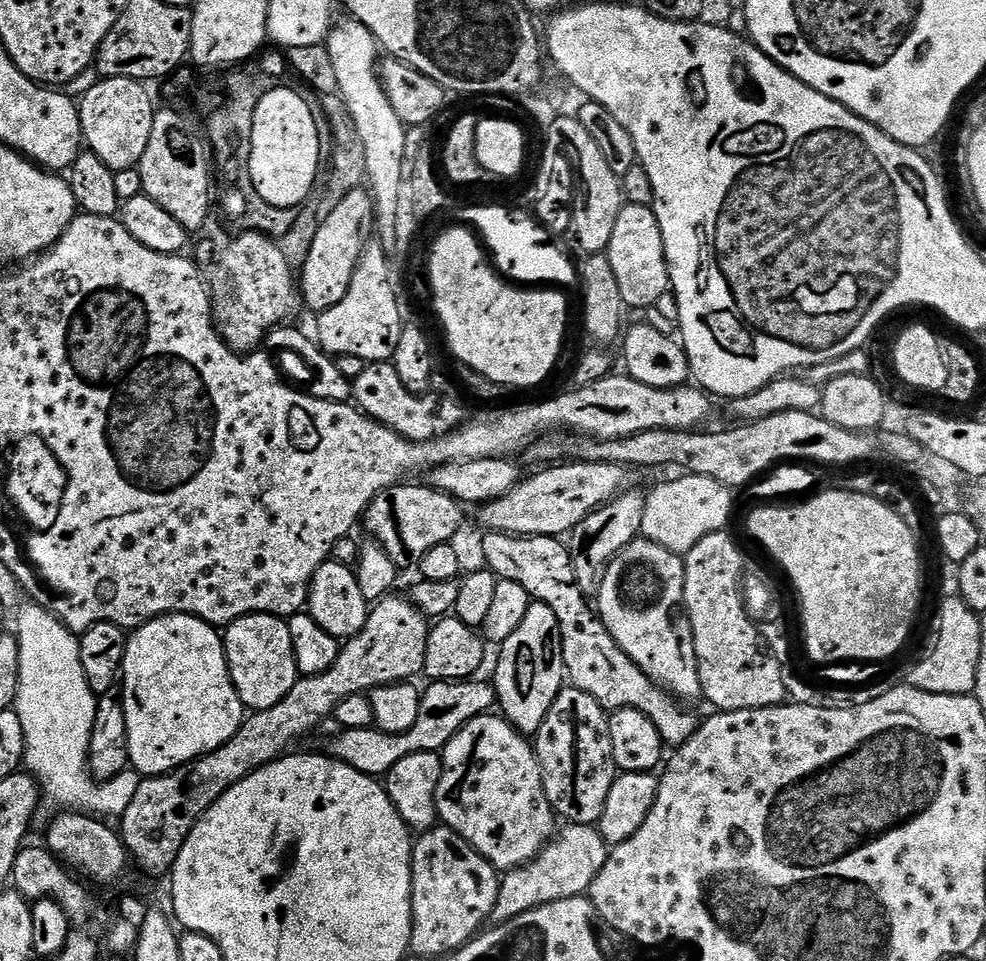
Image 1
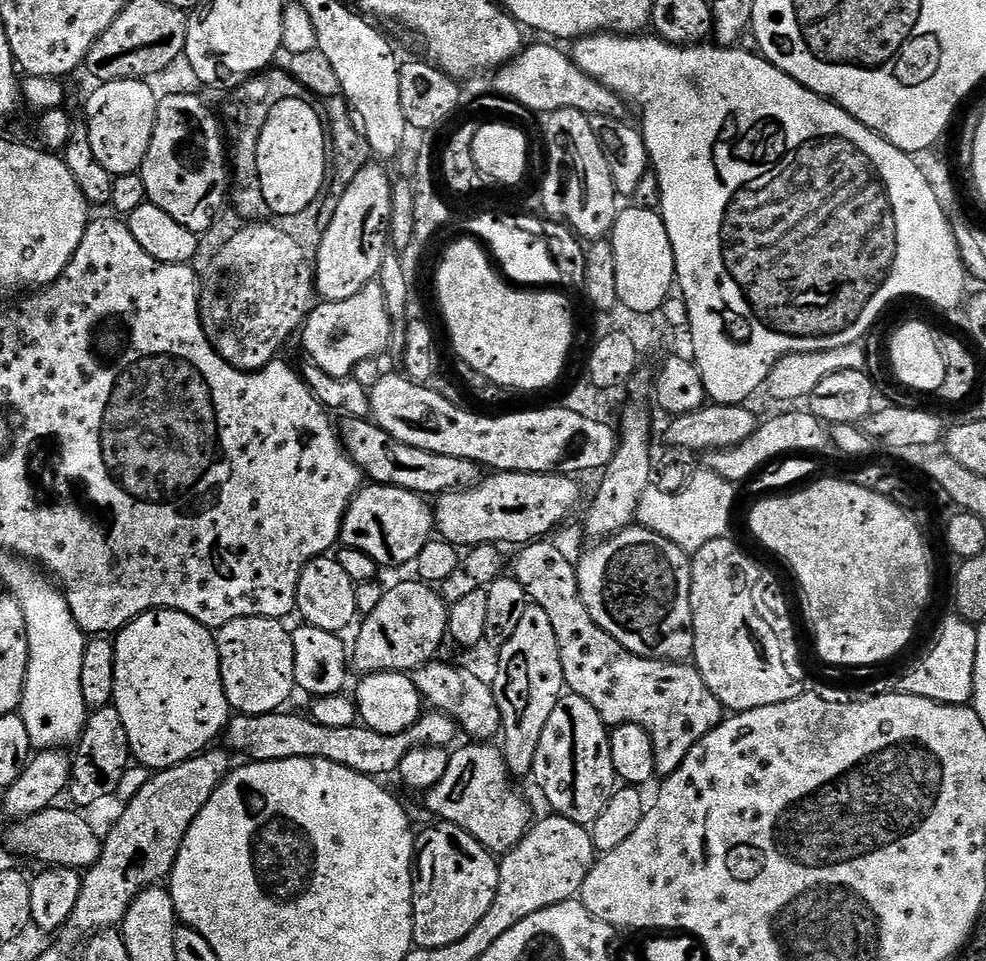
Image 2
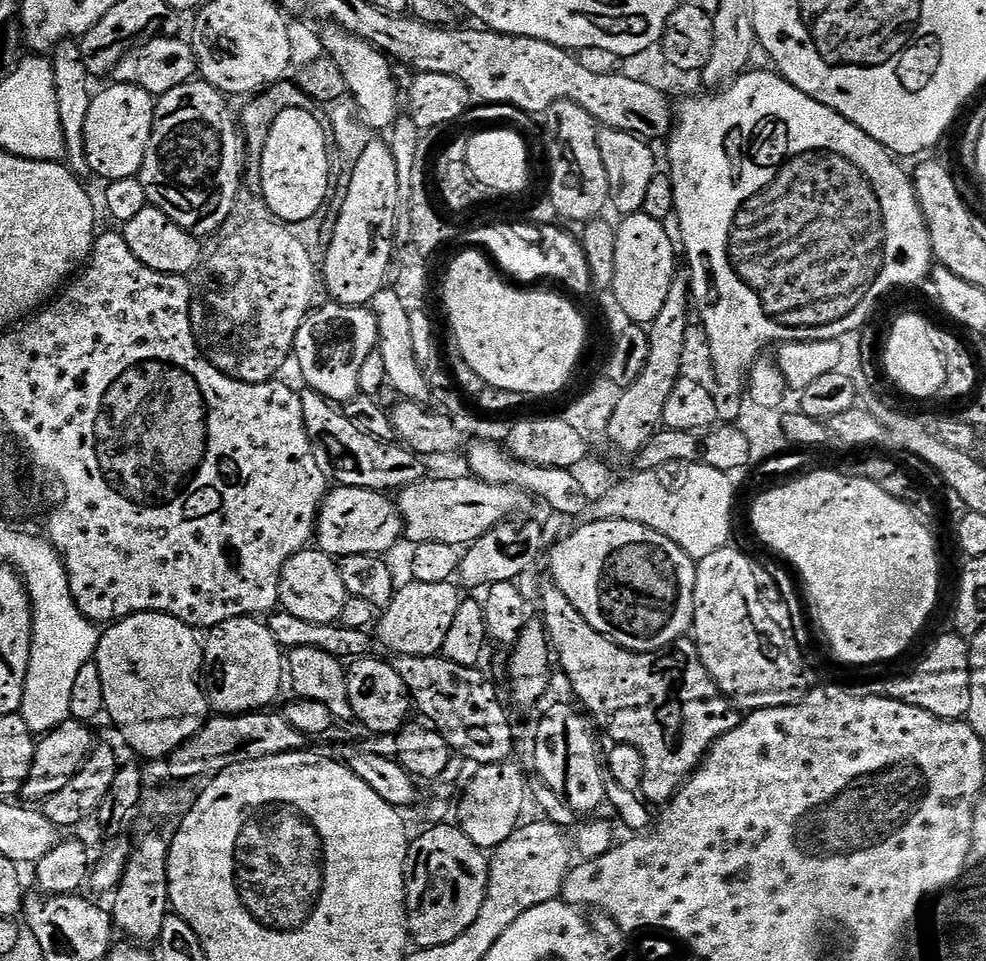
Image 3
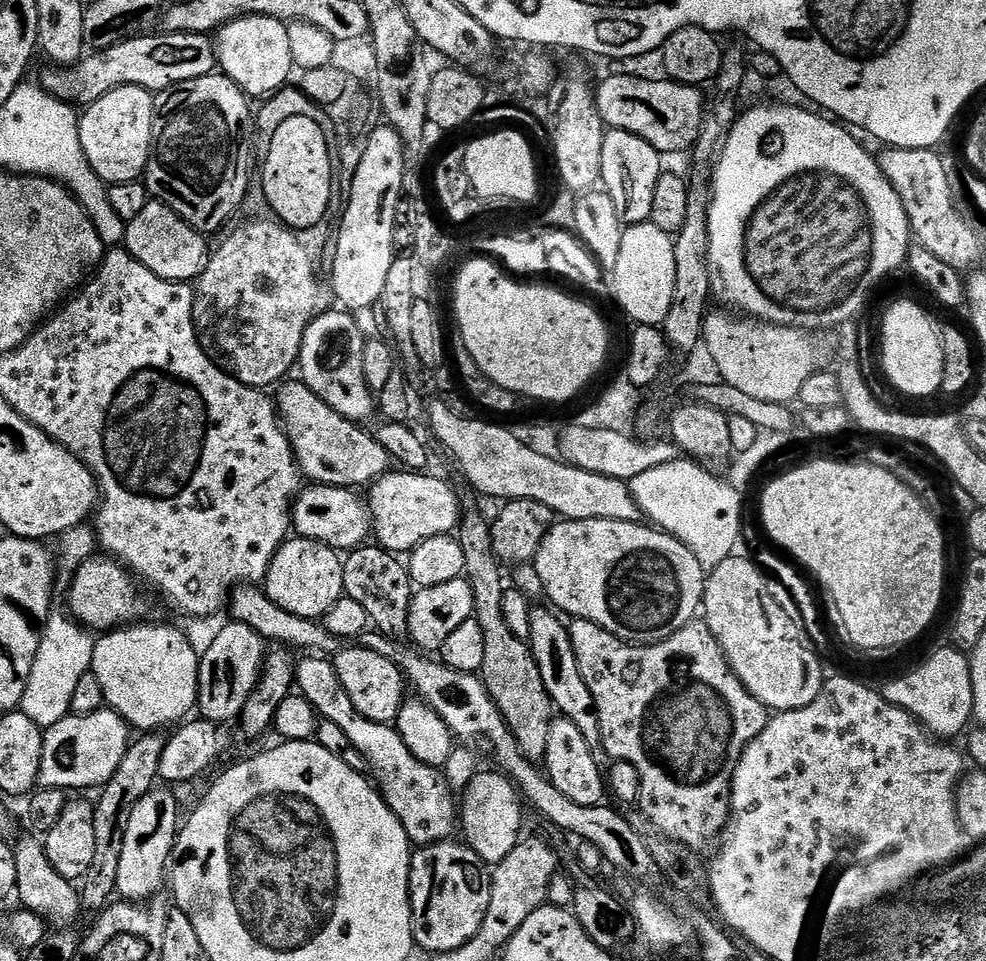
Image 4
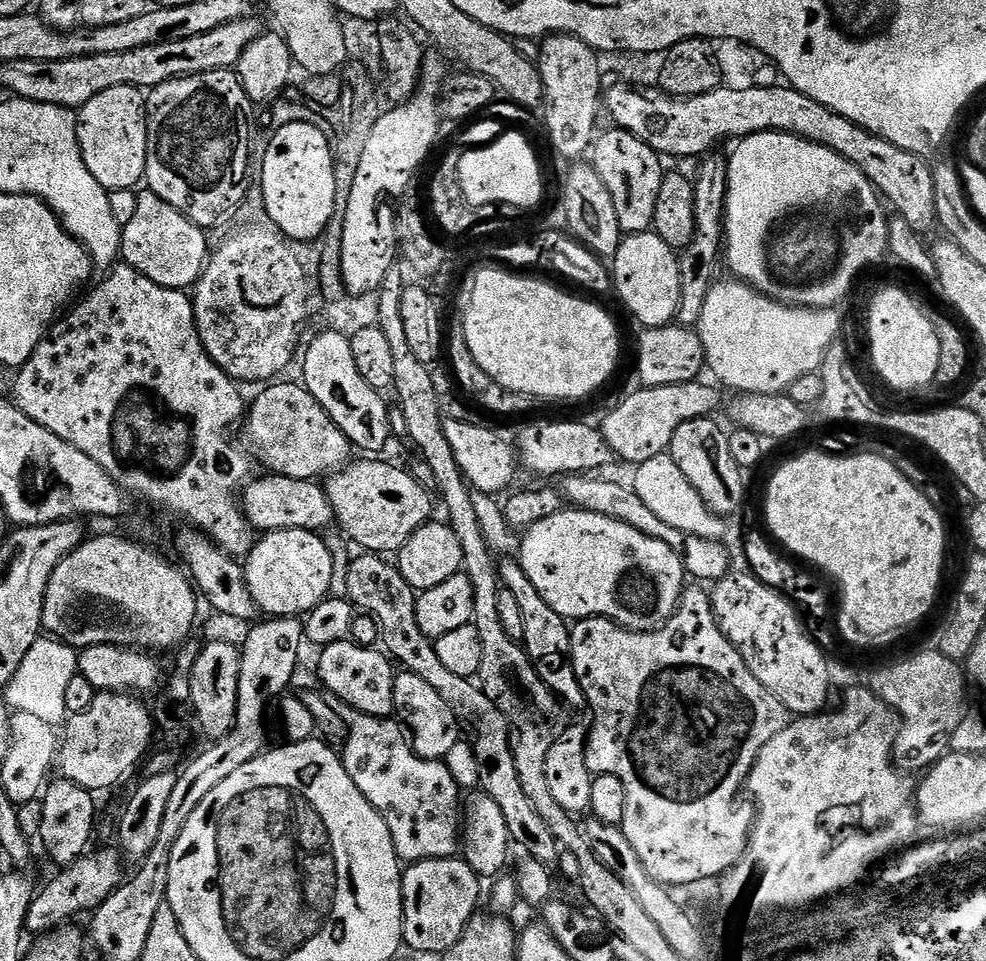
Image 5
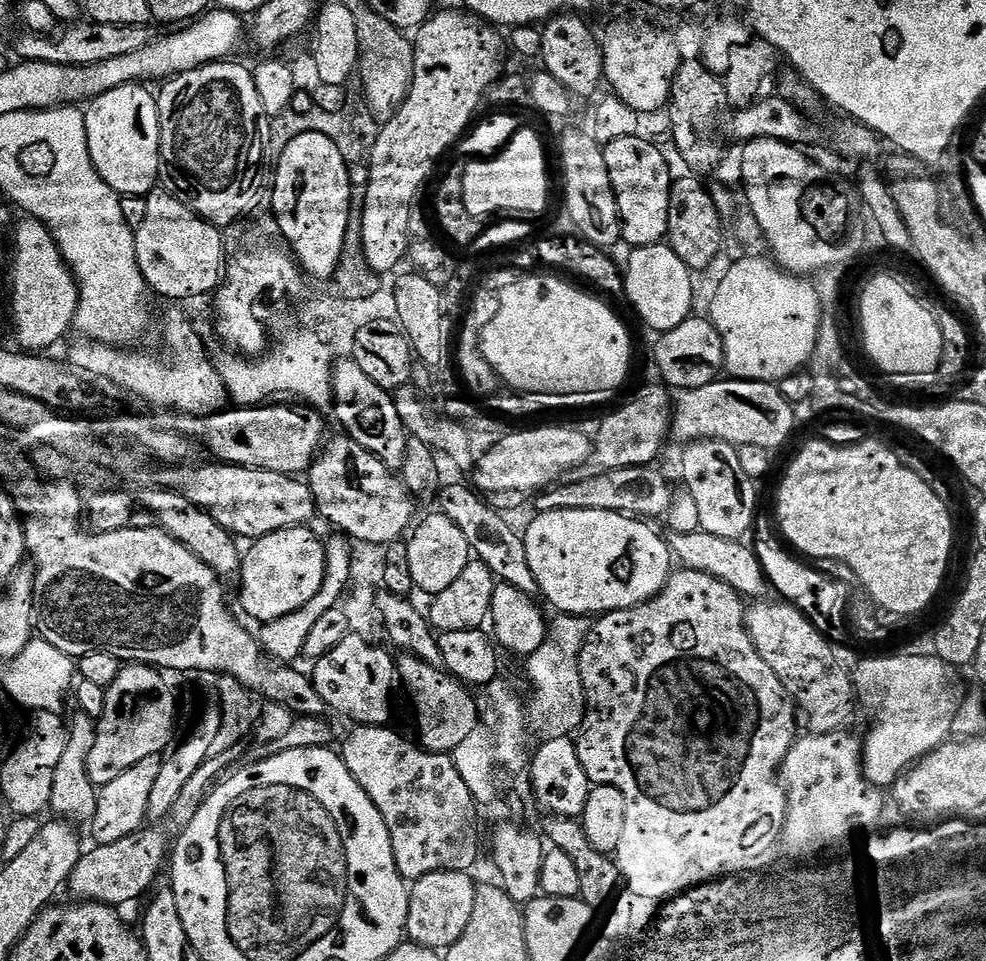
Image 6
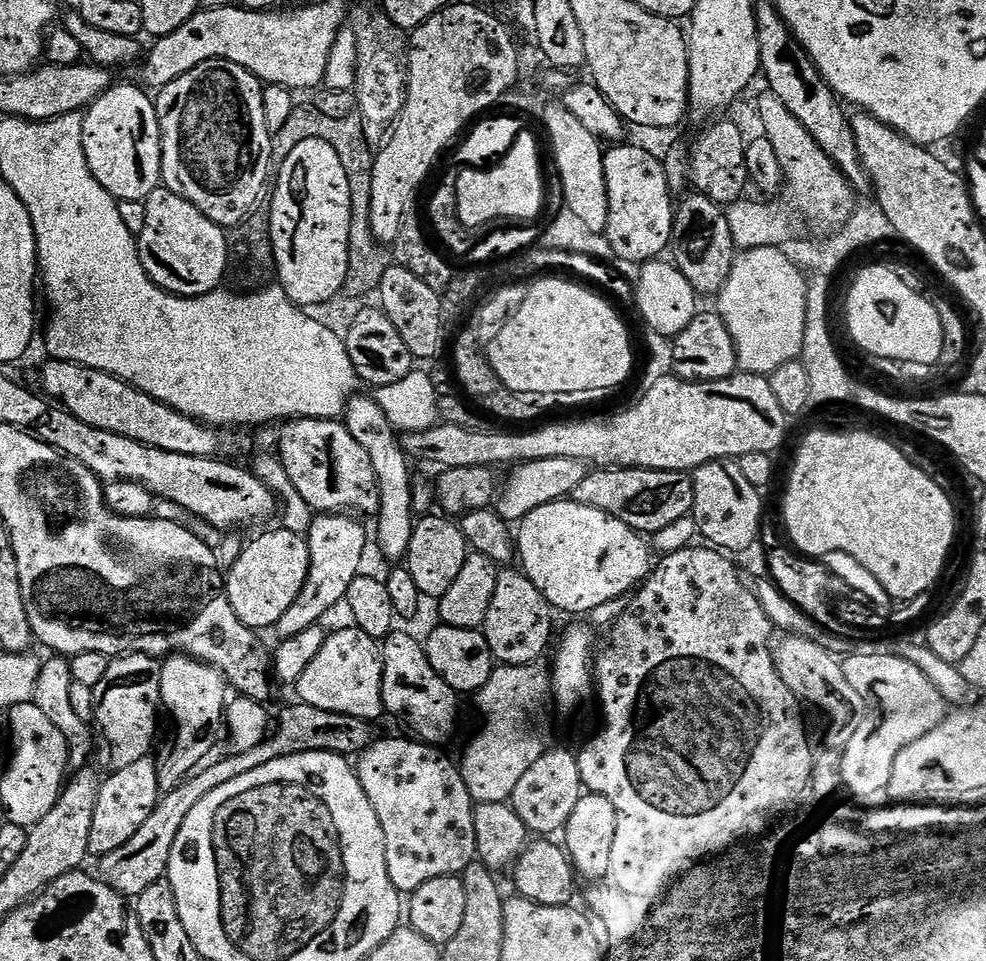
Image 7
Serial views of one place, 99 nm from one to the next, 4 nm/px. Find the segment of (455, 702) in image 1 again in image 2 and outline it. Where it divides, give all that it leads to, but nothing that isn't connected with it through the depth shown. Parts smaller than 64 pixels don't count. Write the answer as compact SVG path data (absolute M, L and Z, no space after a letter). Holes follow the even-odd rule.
M288 710L279 712L271 712L270 714L262 714L261 716L245 716L236 714L229 719L226 729L226 740L228 736L227 747L233 753L245 752L249 761L258 760L285 760L286 758L322 758L330 762L338 762L342 766L346 766L355 772L361 772L364 776L373 778L381 778L380 776L388 776L397 771L402 762L402 758L406 758L406 754L410 754L412 748L421 746L448 746L451 740L458 736L458 724L449 713L439 710L428 710L421 715L420 720L412 728L407 728L402 734L397 736L383 736L374 730L363 726L322 726L318 722L314 722L307 715L291 716Z

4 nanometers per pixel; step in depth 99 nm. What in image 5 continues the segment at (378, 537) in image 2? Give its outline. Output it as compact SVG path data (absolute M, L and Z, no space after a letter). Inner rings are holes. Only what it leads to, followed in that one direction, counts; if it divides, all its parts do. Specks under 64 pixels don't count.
M264 474L261 480L254 481L247 488L248 485L242 492L244 516L252 523L253 529L261 533L277 532L287 528L319 533L324 530L320 528L333 523L334 517L327 491L317 481Z

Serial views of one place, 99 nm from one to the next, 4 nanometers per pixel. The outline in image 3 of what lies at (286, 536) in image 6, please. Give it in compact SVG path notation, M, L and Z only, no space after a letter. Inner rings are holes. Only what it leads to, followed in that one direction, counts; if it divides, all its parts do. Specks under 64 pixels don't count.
M309 546L286 562L284 577L280 579L280 604L283 611L294 614L294 618L319 624L335 624L344 613L349 598L350 593L340 573L340 564L320 551L319 547Z

